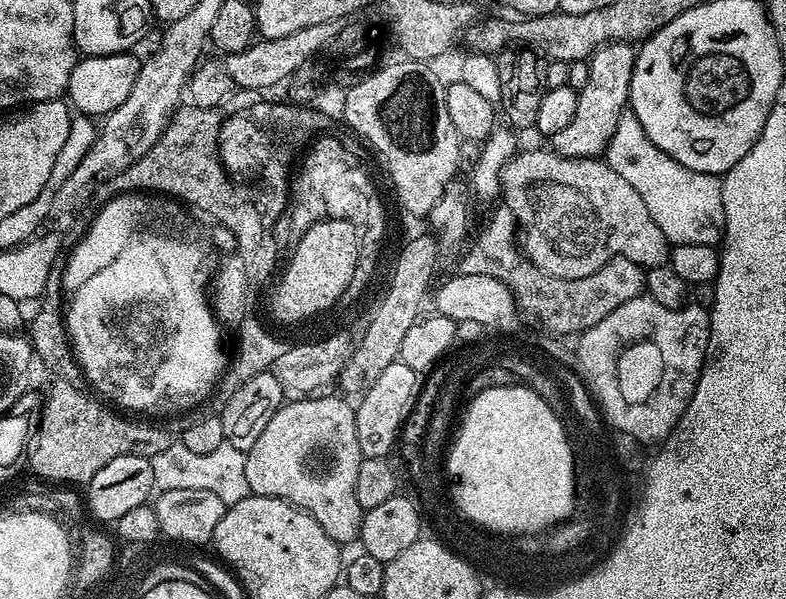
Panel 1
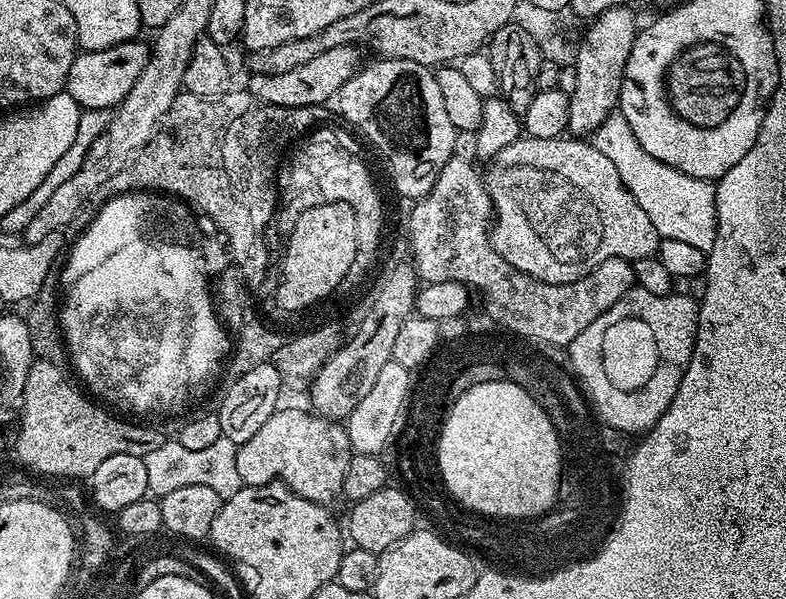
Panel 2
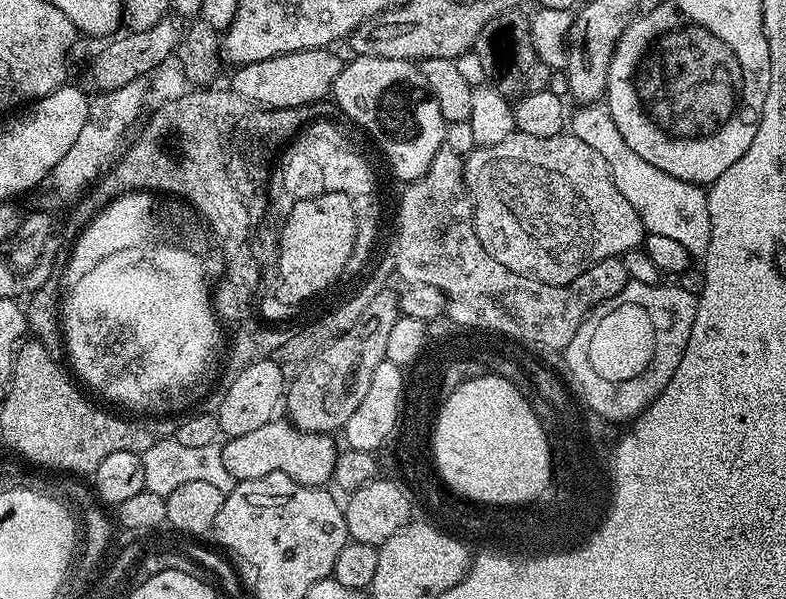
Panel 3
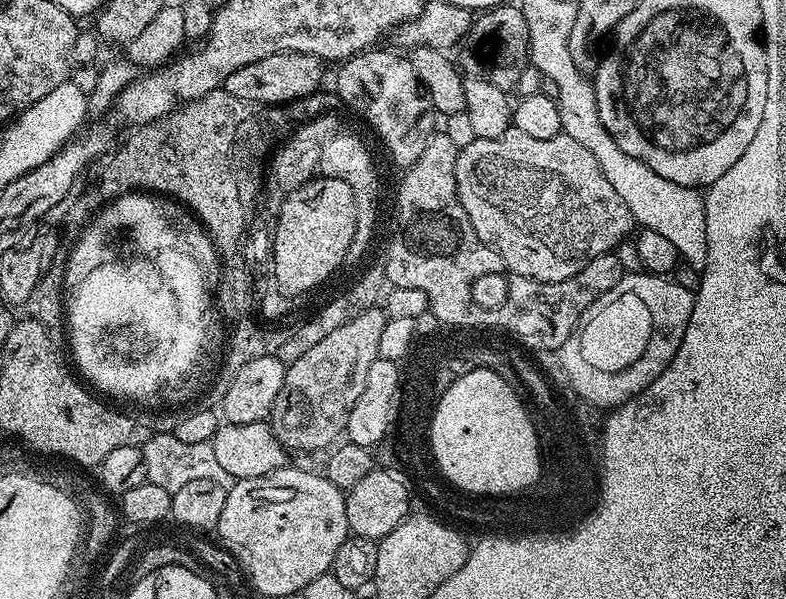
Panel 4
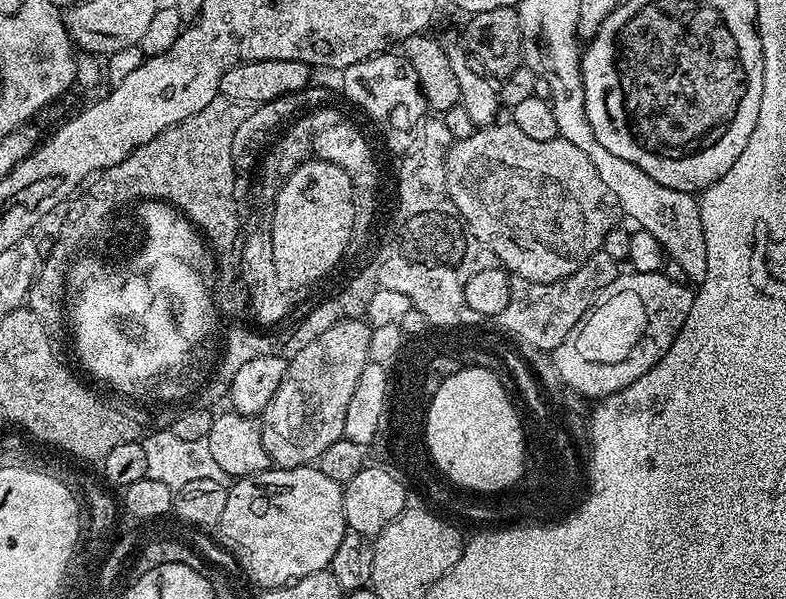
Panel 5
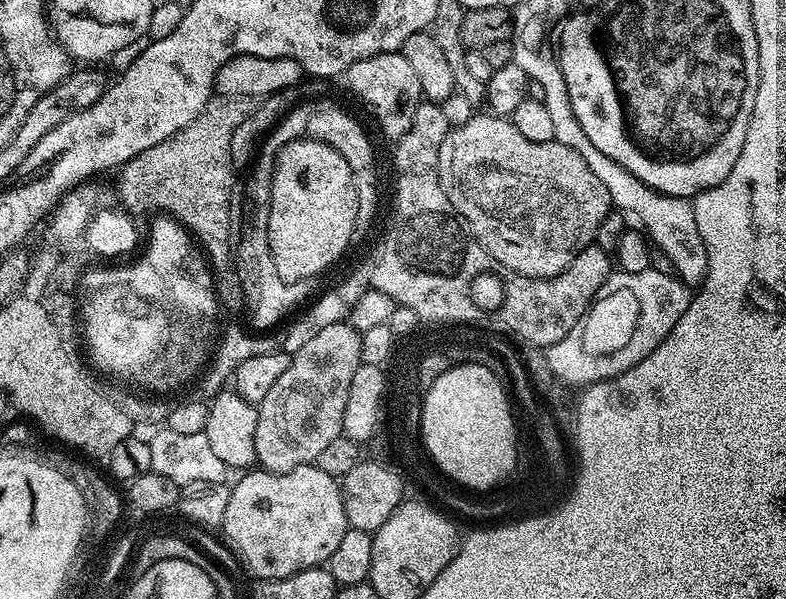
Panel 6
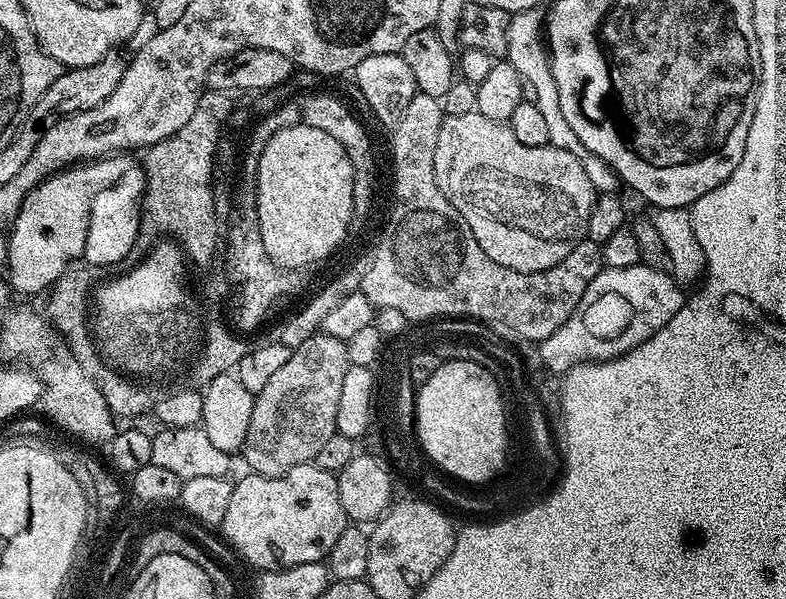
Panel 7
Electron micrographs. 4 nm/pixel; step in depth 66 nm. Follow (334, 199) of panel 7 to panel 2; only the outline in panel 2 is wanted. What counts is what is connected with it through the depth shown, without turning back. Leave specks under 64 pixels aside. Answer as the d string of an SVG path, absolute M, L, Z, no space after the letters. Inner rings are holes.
M342 201L314 205L306 209L287 235L292 242L290 260L284 267L283 300L288 304L310 302L317 294L337 282L342 269L356 260L358 234L355 232L355 212Z

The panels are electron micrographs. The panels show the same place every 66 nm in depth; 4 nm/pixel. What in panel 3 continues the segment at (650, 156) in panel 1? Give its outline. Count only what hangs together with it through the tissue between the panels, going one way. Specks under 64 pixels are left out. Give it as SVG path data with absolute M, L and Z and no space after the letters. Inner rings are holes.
M603 103L584 104L570 116L571 135L577 136L586 146L598 150L602 158L606 158L606 166L610 166L610 174L614 186L638 210L638 218L642 218L644 231L648 234L662 234L665 238L675 238L686 246L688 253L694 258L703 257L710 246L710 210L708 194L701 185L682 182L682 178L674 178L666 174L666 170L658 170L658 166L650 166L643 158L638 158L630 146L626 146L626 138L618 134L618 126L610 118L607 107Z

